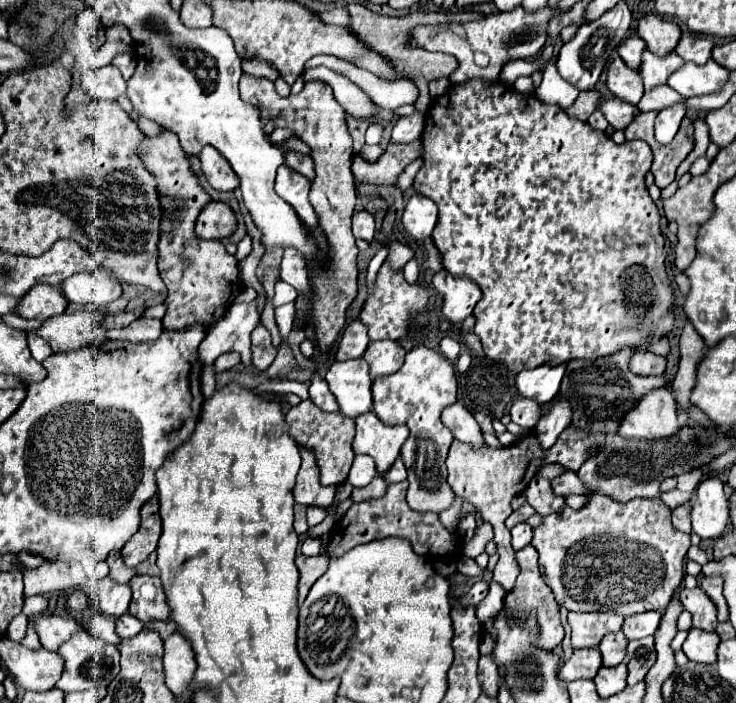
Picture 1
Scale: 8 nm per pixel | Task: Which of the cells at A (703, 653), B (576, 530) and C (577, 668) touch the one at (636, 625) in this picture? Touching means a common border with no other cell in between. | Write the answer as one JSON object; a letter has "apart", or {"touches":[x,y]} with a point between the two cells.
{"A":"apart","B":{"touches":[643,611]},"C":"apart"}

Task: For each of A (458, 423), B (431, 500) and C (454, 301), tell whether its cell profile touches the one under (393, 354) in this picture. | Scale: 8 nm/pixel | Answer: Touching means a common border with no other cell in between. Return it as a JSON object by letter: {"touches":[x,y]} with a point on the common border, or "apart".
{"A":"apart","B":{"touches":[395,371]},"C":"apart"}

